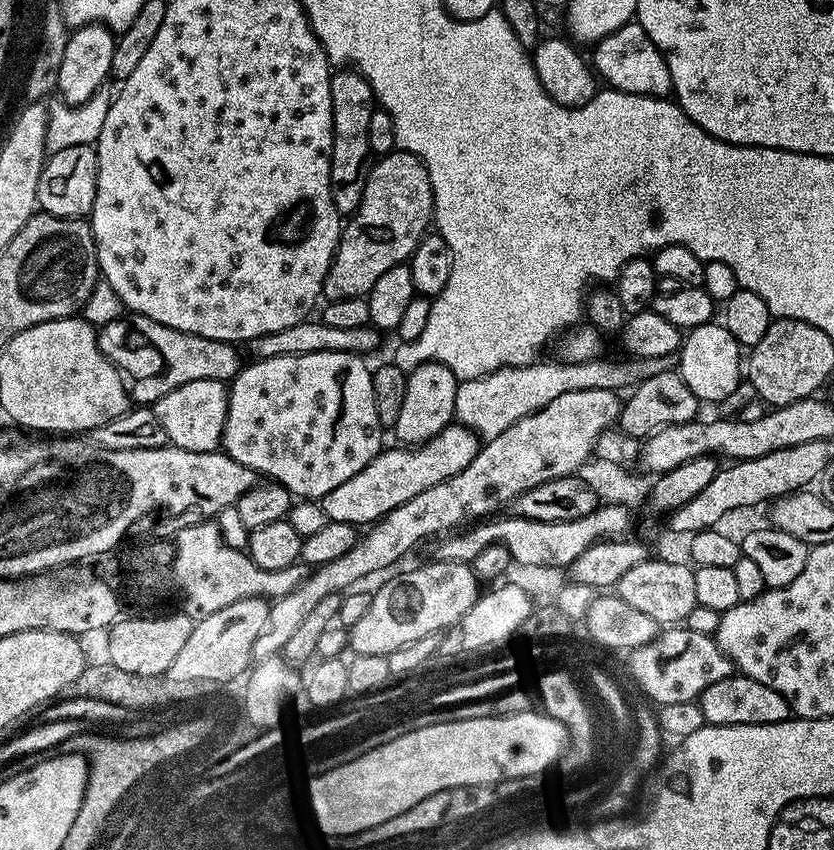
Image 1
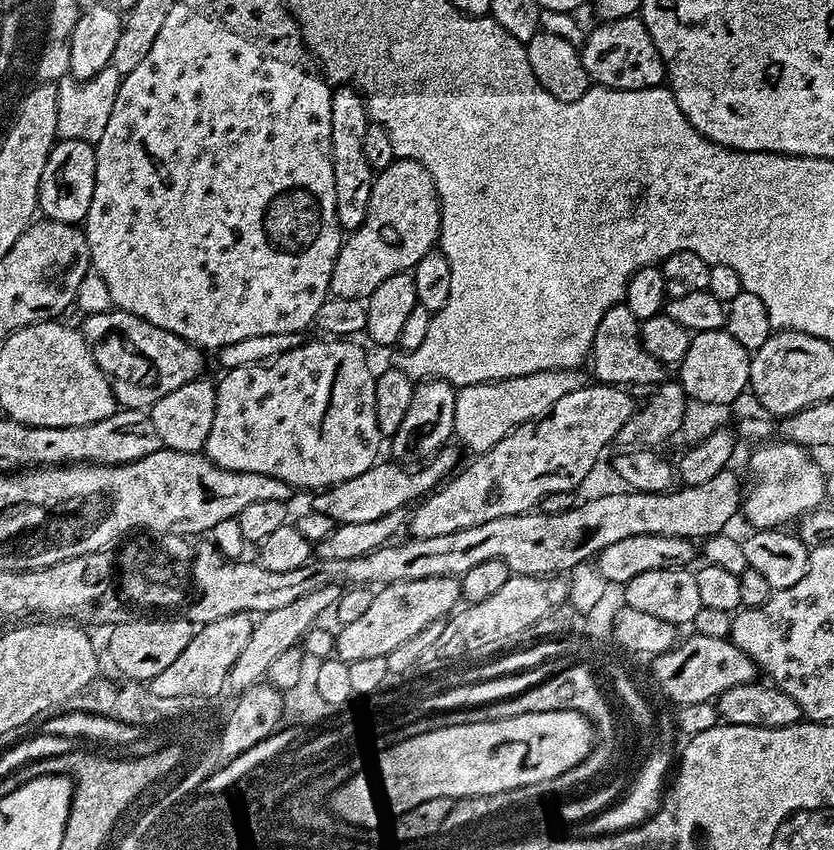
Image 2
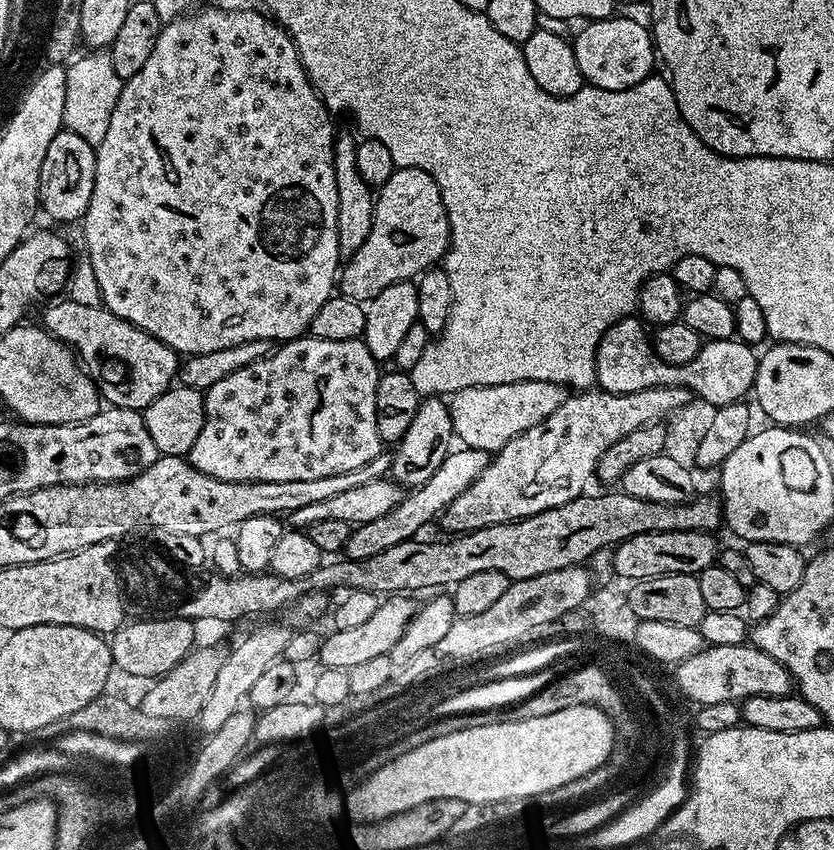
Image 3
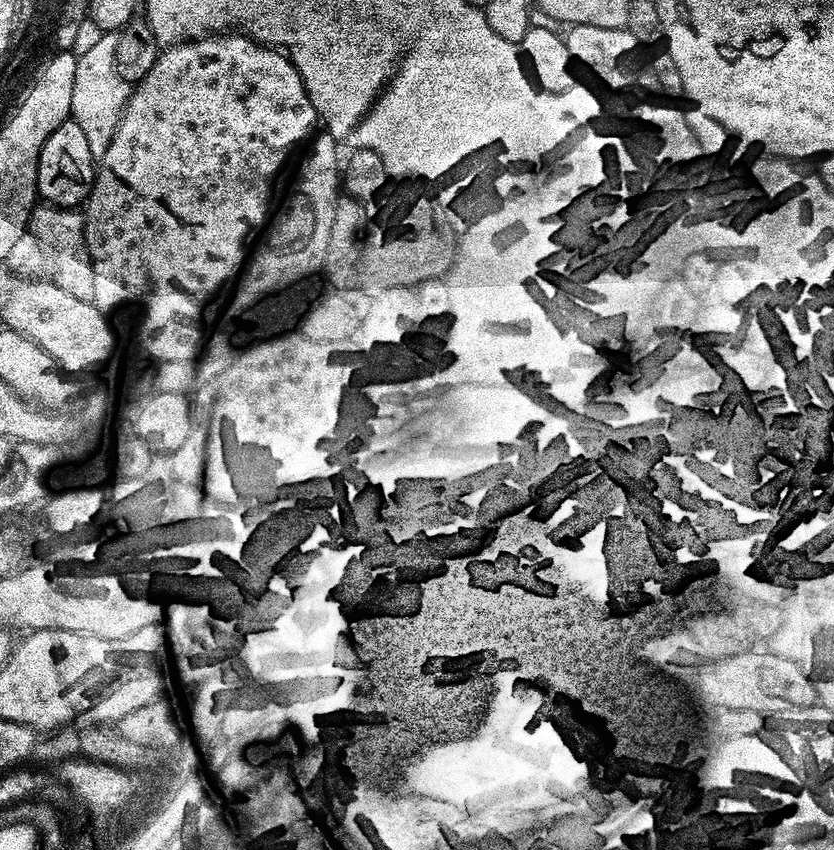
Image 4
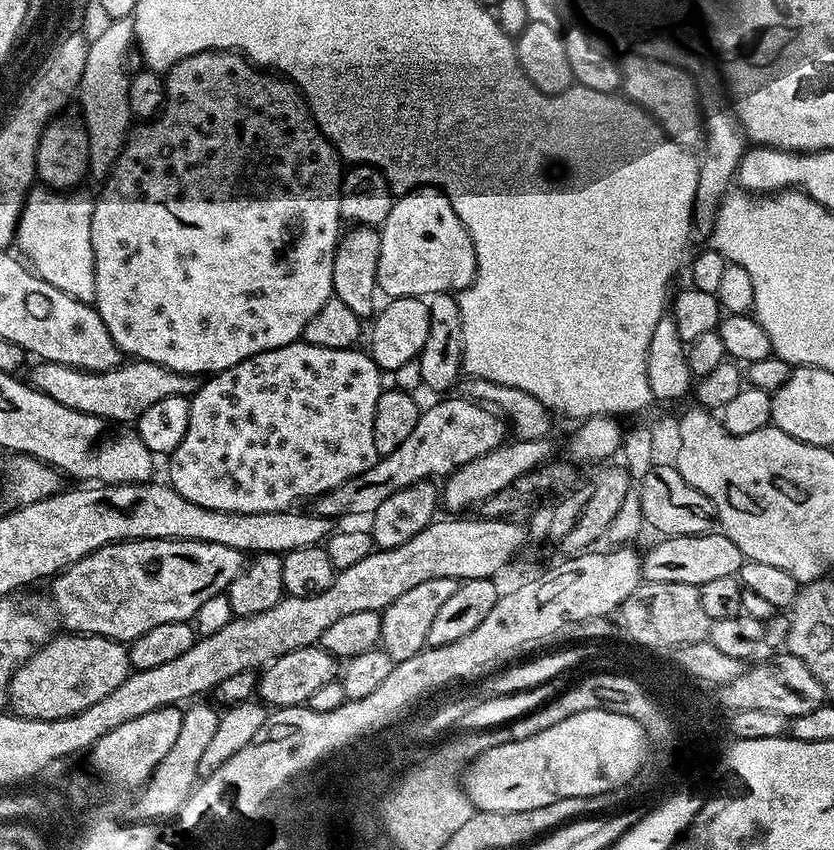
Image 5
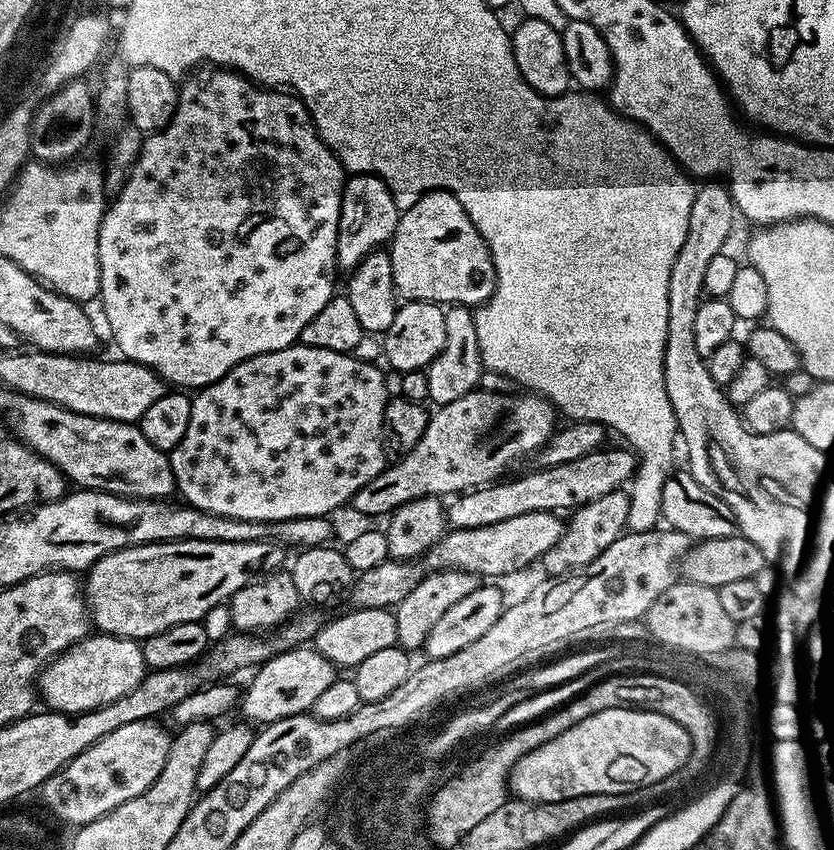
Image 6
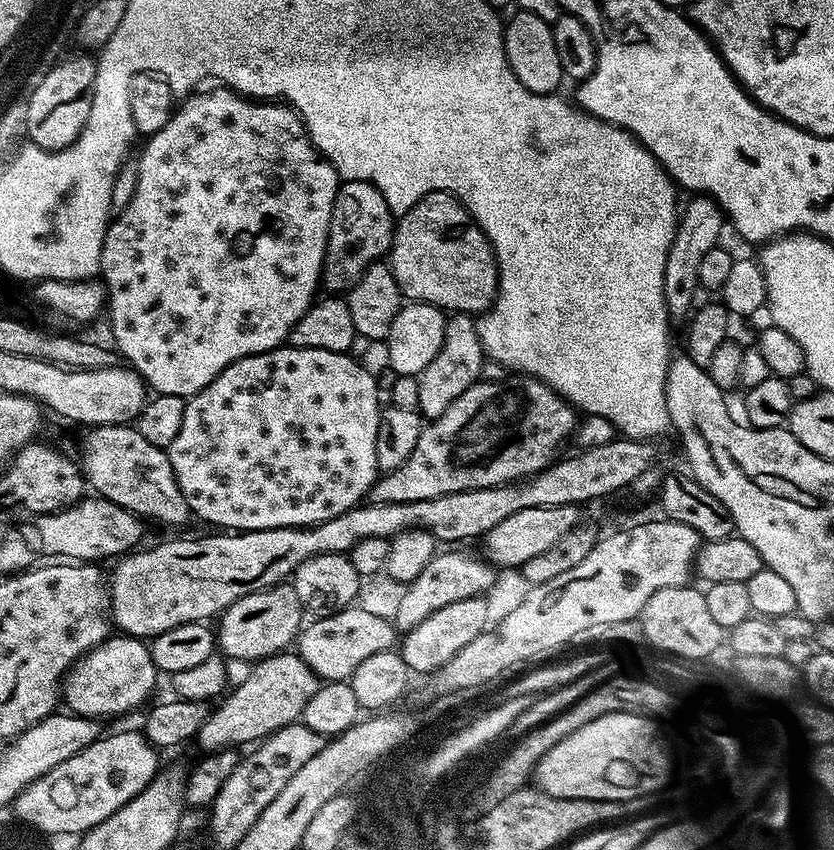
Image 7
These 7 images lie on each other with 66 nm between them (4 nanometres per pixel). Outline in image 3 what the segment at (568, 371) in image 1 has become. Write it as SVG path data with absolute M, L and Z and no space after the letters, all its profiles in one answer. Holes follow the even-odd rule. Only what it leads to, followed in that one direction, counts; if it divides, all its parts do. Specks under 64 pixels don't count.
M524 380L521 383L467 387L451 395L449 408L453 435L467 448L494 454L512 437L549 417L568 397L563 384Z

